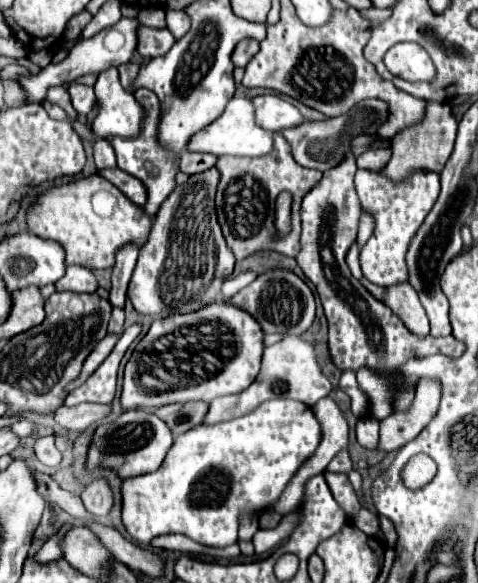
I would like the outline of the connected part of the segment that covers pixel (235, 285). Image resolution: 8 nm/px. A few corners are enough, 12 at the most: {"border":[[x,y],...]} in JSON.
{"border":[[243,273],[223,283],[223,295],[231,297],[253,281],[253,275]]}

